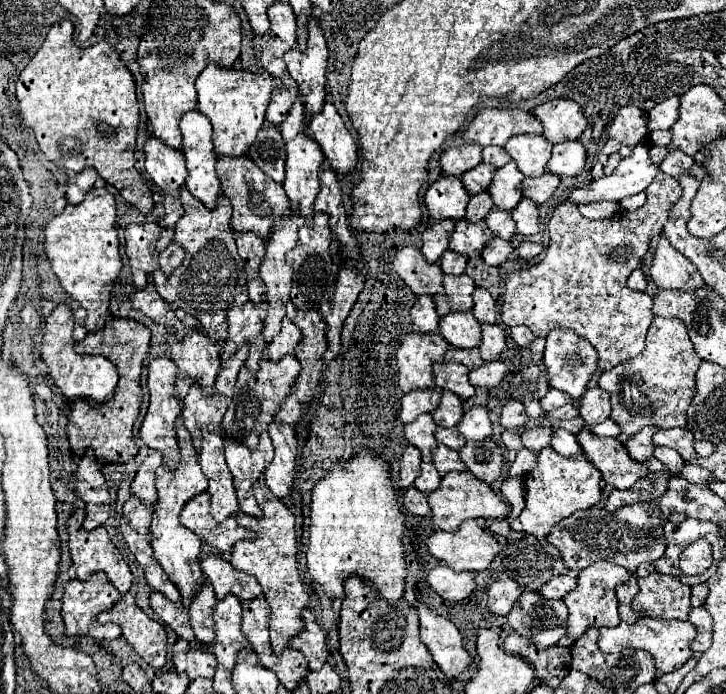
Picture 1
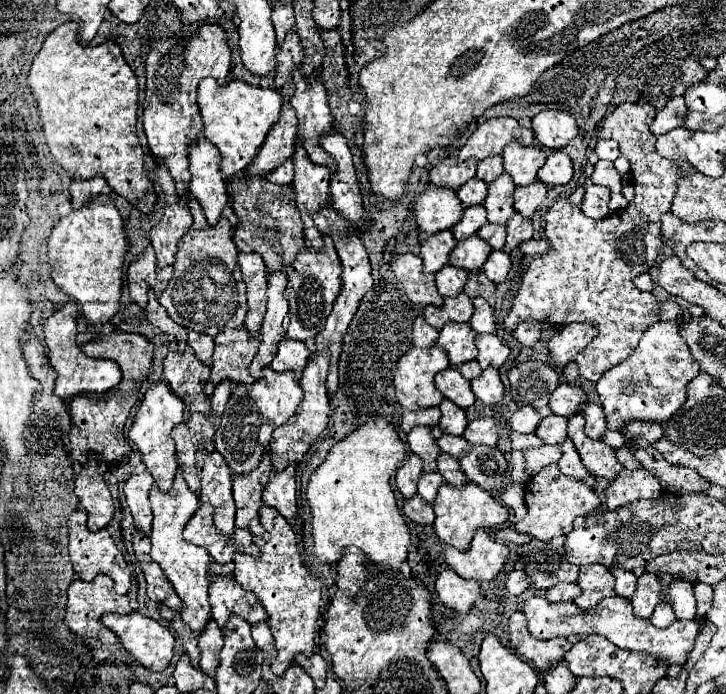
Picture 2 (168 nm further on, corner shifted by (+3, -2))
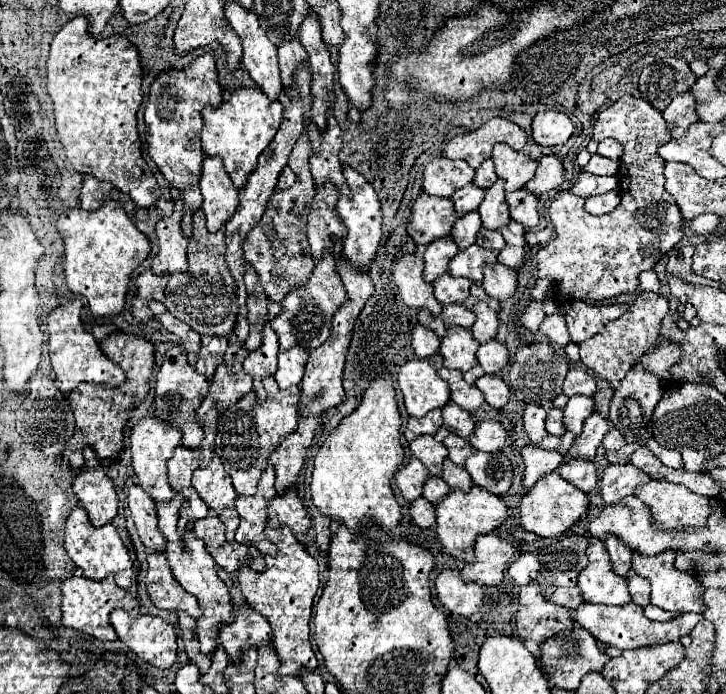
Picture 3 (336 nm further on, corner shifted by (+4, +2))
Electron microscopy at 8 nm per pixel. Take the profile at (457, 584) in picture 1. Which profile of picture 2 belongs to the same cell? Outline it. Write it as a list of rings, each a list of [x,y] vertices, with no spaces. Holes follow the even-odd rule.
[[[445,569],[437,575],[435,591],[443,605],[447,605],[453,611],[459,611],[463,615],[471,611],[477,597],[481,595],[479,581],[467,581],[463,577],[459,577],[453,569]]]

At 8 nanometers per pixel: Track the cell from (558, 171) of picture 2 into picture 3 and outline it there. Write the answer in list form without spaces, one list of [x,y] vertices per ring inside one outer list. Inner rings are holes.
[[[546,155],[538,161],[538,169],[532,181],[526,183],[526,189],[540,195],[546,193],[550,189],[556,189],[562,181],[564,181],[566,169],[562,165],[562,161],[556,155]]]

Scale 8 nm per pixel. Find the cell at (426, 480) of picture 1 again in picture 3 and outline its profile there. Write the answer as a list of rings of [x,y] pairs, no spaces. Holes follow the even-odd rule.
[[[428,477],[426,483],[424,483],[424,497],[430,501],[430,503],[436,503],[440,501],[444,495],[450,493],[450,487],[446,485],[446,481],[442,477]]]

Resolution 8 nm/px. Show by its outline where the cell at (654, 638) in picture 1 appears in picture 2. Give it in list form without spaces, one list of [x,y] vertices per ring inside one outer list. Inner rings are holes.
[[[531,597],[523,605],[523,613],[527,617],[527,627],[529,633],[537,639],[553,639],[553,637],[569,637],[573,633],[583,633],[583,635],[603,635],[609,639],[613,645],[619,649],[629,649],[629,651],[643,651],[649,655],[663,657],[671,661],[671,665],[679,663],[683,665],[689,657],[689,651],[693,649],[695,635],[699,631],[699,619],[689,619],[689,621],[675,621],[673,625],[659,629],[655,627],[649,619],[641,619],[633,613],[629,603],[623,597],[609,597],[603,599],[597,609],[593,611],[581,611],[573,601],[563,601],[563,603],[551,603],[545,597]]]

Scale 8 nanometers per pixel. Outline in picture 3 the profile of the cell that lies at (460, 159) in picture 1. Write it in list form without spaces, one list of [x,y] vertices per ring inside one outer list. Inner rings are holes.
[[[436,157],[424,167],[424,191],[436,197],[452,197],[456,189],[470,183],[474,169],[466,161]]]

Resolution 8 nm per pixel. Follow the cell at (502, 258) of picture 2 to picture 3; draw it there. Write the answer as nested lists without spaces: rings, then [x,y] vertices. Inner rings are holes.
[[[494,263],[484,269],[482,285],[492,299],[504,301],[516,291],[516,271],[506,269],[502,263]]]

